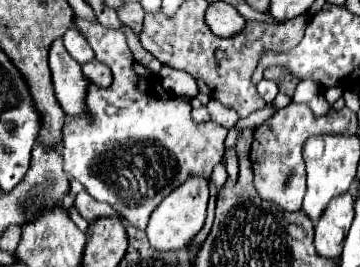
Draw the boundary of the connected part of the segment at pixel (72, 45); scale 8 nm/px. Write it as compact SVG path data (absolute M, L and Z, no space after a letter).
M69 30L65 36L63 36L63 44L67 48L67 52L79 62L79 64L87 64L95 58L91 46L87 44L87 40L77 32L77 30Z

